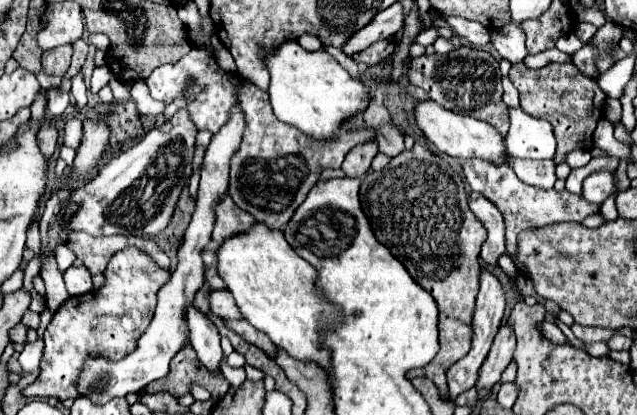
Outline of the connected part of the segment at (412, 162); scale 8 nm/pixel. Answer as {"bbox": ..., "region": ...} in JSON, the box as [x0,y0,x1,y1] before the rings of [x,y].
{"bbox":[360,143,486,399],"region":[[[420,143],[394,157],[382,171],[364,175],[360,203],[376,239],[400,259],[410,277],[438,303],[440,351],[436,359],[424,367],[424,375],[436,383],[440,397],[446,399],[446,371],[471,347],[470,315],[474,313],[480,287],[478,253],[486,239],[486,229],[468,207],[462,177],[440,155]]]}

